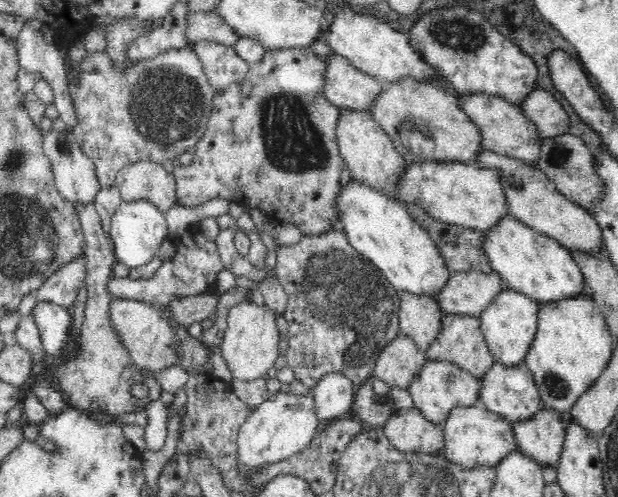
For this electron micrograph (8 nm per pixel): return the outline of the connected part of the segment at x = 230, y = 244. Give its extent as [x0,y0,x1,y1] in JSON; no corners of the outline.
[216,228,265,282]

